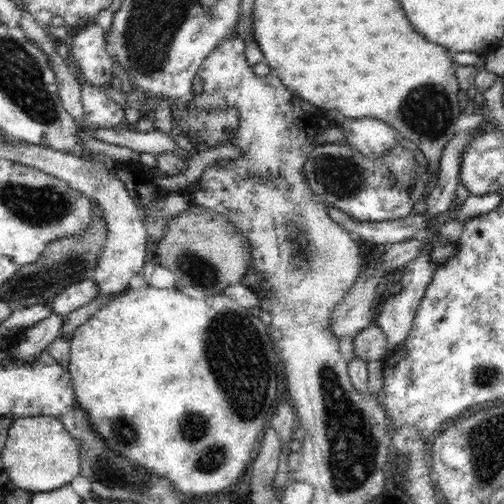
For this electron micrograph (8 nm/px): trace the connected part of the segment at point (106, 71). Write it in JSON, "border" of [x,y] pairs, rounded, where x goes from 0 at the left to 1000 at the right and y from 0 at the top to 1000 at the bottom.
{"border":[[[192,44],[155,60],[143,73],[139,99],[171,163],[187,171],[222,169],[228,163],[222,117],[210,101],[210,65]]]}

